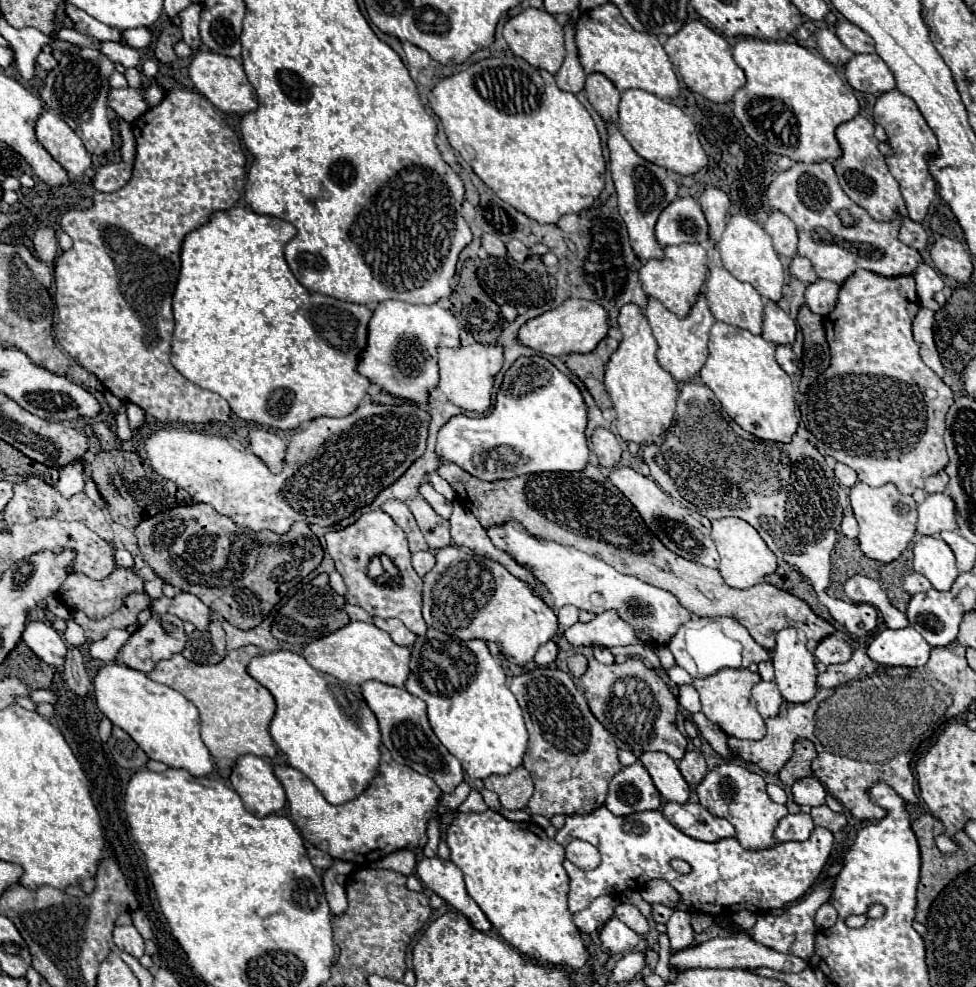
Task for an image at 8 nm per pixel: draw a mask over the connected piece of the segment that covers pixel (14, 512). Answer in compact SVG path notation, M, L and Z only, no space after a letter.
M27 477L21 483L15 483L15 495L13 499L7 503L5 511L1 513L3 519L7 523L29 523L35 521L39 517L55 517L59 521L81 521L85 523L91 531L95 531L99 537L103 537L105 541L113 541L113 529L111 529L111 521L105 509L99 509L95 505L95 501L91 501L85 491L77 493L75 497L63 497L55 485L45 483L41 477Z

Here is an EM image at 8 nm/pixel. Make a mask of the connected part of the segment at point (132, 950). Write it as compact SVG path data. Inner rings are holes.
M129 925L129 927L115 927L113 937L115 937L115 945L117 945L121 951L125 951L125 953L137 957L137 959L145 953L145 951L143 951L143 949L145 949L143 937L139 935L139 931L137 931L133 925Z

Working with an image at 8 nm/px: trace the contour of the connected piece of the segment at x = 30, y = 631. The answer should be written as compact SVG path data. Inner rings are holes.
M27 621L27 627L21 637L29 649L41 657L45 663L61 667L65 663L65 641L59 637L59 633L51 627L51 623L43 621Z

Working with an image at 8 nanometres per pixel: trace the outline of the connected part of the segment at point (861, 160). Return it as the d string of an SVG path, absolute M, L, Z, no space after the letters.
M857 115L851 121L837 127L837 141L839 141L841 149L843 149L843 155L833 163L833 167L835 167L835 173L839 177L839 183L841 183L843 191L857 205L861 205L875 221L893 221L897 217L897 213L899 213L901 221L903 221L903 225L899 227L899 241L903 241L905 245L909 245L909 247L913 247L917 251L923 251L927 247L927 239L929 239L927 231L923 229L921 223L911 221L911 217L907 217L907 207L905 207L905 201L901 197L899 183L889 173L885 157L879 151L879 141L875 137L873 123L869 123L861 115Z

